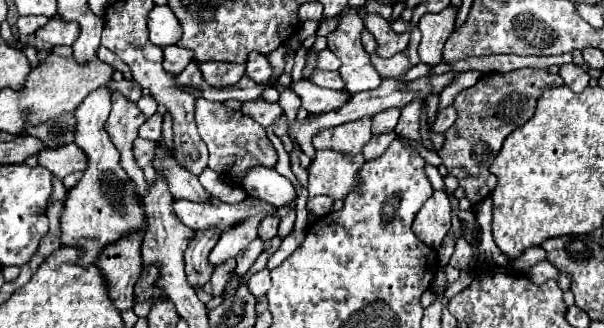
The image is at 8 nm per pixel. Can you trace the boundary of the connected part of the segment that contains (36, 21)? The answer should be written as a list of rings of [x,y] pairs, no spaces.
[[[19,16],[19,20],[17,20],[17,30],[19,30],[19,34],[31,36],[31,34],[35,34],[41,26],[45,26],[47,20],[49,20],[49,18],[45,18],[45,16]]]

